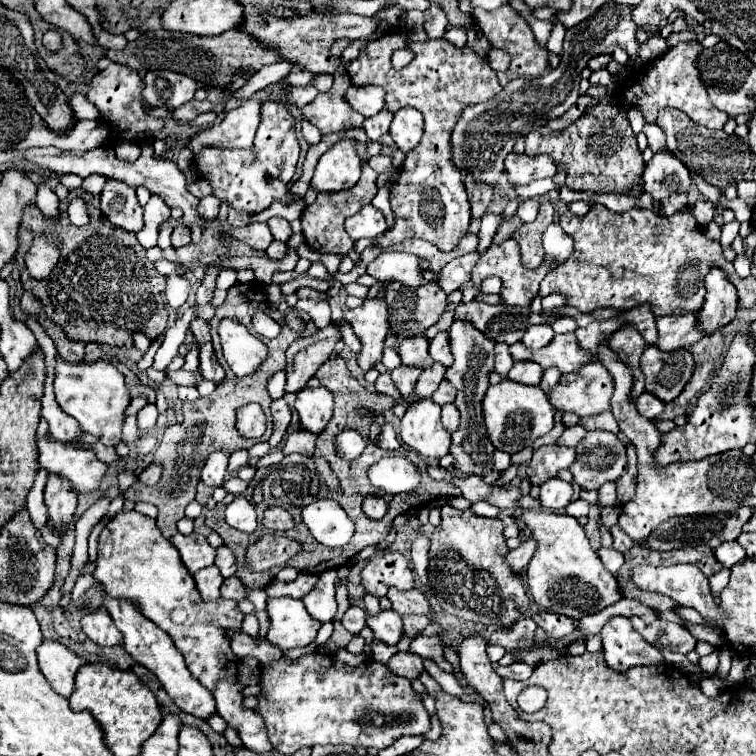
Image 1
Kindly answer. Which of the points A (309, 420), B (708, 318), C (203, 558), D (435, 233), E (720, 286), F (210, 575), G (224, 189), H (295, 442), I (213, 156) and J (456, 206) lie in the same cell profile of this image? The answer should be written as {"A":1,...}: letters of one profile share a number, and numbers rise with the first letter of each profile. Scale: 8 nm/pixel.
{"A":1,"B":2,"C":3,"D":4,"E":2,"F":5,"G":6,"H":7,"I":6,"J":4}

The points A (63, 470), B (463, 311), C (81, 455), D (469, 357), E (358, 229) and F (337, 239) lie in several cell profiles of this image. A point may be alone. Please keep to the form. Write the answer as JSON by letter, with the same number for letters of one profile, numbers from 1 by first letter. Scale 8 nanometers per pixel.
{"A":1,"B":2,"C":1,"D":3,"E":4,"F":5}

